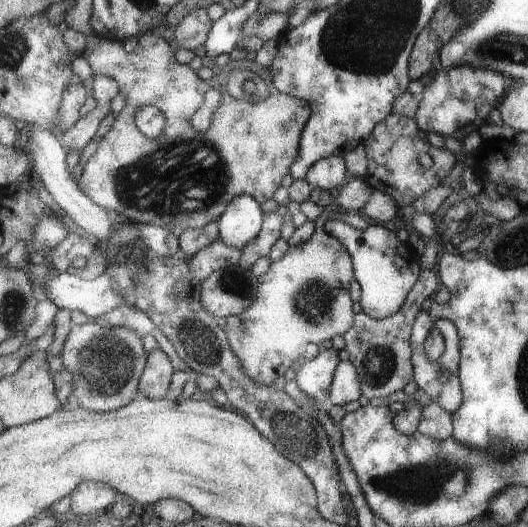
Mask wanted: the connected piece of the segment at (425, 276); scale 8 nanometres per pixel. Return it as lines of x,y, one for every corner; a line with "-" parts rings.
436,270
421,272
419,283
408,294
403,308
392,316
378,319
365,313
358,313
352,328
343,335
345,350
360,376
362,396
372,398
388,398
390,394
403,391
409,382
415,381
413,368
413,345
411,342
416,318
422,311
422,304
435,295
440,286
440,274

